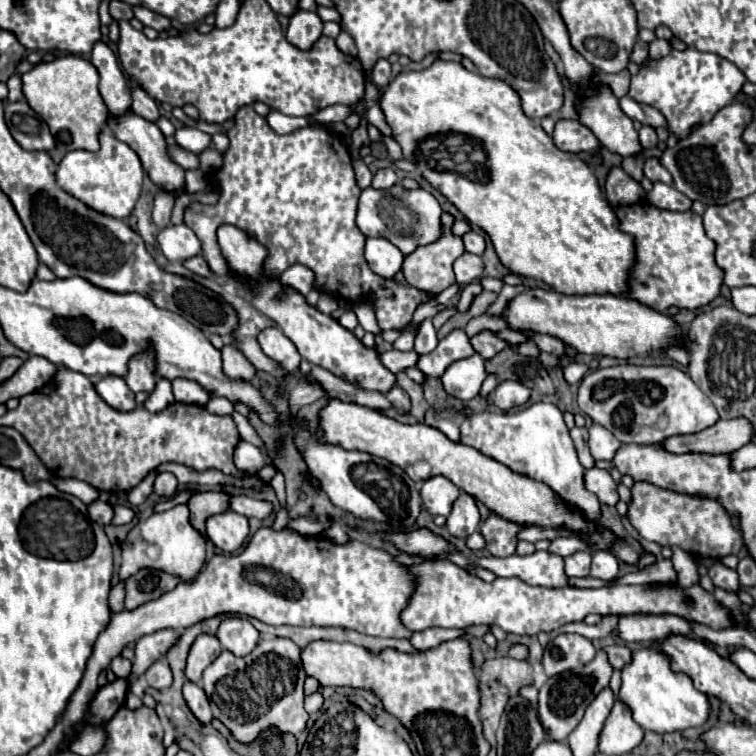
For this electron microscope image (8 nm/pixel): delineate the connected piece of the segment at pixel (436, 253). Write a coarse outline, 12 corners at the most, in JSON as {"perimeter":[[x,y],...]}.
{"perimeter":[[443,214],[443,236],[405,256],[405,280],[439,294],[465,252]]}

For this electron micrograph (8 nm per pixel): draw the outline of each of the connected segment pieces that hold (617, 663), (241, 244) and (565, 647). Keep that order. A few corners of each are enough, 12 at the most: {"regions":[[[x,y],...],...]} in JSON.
{"regions":[[[607,646],[609,662],[617,670],[631,662],[633,652],[627,646]],[[235,226],[217,240],[233,272],[259,278],[265,246]],[[559,634],[543,648],[555,676],[591,662],[595,646],[581,634]]]}

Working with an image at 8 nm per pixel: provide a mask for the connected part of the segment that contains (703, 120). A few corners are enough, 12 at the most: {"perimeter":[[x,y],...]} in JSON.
{"perimeter":[[687,48],[647,58],[629,96],[685,138],[731,104],[747,78]]}

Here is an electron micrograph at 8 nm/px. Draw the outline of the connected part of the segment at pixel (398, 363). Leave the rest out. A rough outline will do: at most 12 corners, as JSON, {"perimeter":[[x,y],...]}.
{"perimeter":[[389,350],[379,360],[393,374],[415,366],[419,354]]}

